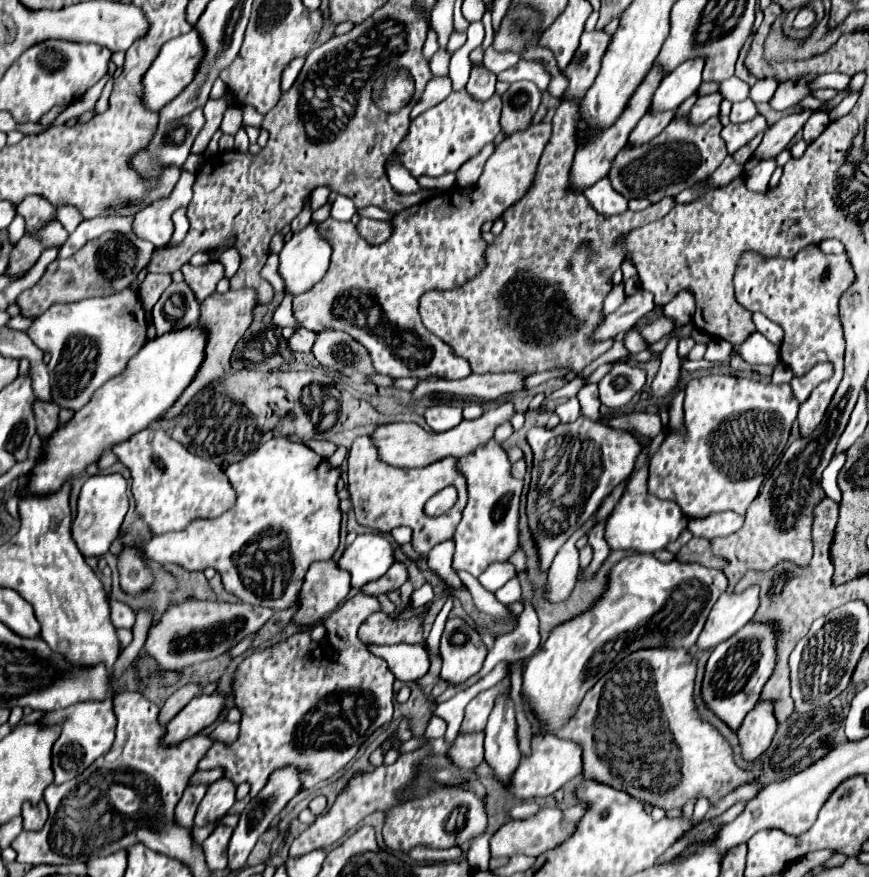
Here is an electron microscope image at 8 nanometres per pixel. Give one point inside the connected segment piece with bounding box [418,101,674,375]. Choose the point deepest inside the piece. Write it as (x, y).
(535, 305)

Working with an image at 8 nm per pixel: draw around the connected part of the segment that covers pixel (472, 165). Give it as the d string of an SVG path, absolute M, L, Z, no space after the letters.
M490 143L490 145L486 145L476 157L472 157L472 159L468 159L460 169L458 169L458 173L456 173L456 181L458 181L458 187L474 187L476 185L476 181L480 179L480 175L482 175L482 169L484 169L484 163L488 161L488 157L492 155L492 151L494 151L494 145Z

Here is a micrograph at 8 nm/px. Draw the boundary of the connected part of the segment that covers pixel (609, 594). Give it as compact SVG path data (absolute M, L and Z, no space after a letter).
M630 555L616 563L602 601L576 619L558 625L542 649L526 663L520 695L524 709L532 711L534 719L538 721L534 735L550 735L564 727L572 719L586 691L616 665L616 659L622 661L626 655L644 647L690 649L696 643L712 605L726 591L726 587L728 579L722 571L708 569L700 563L680 563L676 559L662 563L654 555Z

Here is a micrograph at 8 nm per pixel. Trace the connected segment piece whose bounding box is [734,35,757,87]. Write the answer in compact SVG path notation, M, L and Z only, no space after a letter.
M751 35L745 44L743 45L742 49L740 50L737 62L735 64L735 75L742 79L744 82L748 83L750 87L754 86L757 82L754 76L752 76L749 71L747 70L746 66L744 65L745 58L749 51L751 42L752 42L753 35Z

